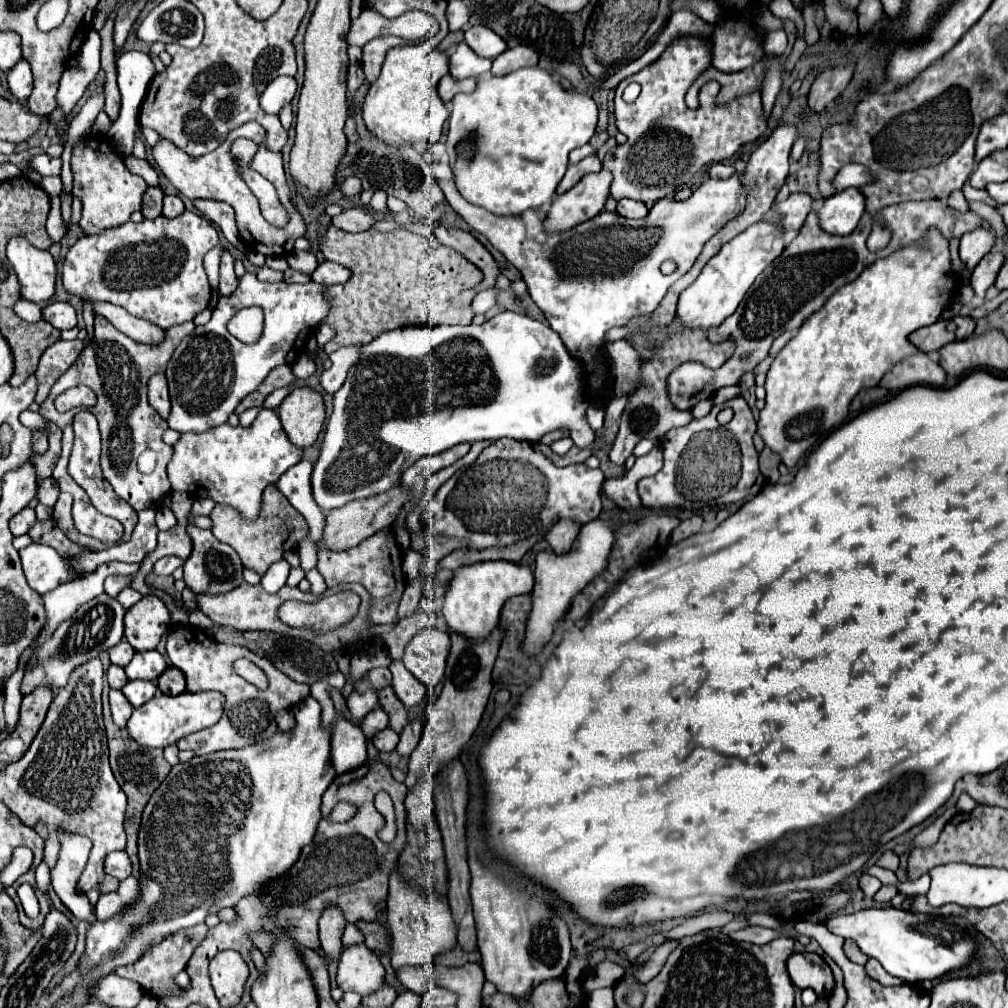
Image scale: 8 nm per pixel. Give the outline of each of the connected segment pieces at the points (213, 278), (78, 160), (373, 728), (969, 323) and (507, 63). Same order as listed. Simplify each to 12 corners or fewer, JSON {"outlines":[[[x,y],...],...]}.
{"outlines":[[[222,246],[212,248],[204,258],[212,292],[218,292],[218,254]],[[110,140],[72,152],[80,226],[98,234],[130,220],[148,188]],[[374,708],[362,720],[362,732],[372,738],[388,728],[388,714]],[[970,316],[950,320],[958,328],[958,340],[970,338],[976,322]],[[530,46],[508,48],[494,58],[492,74],[504,76],[536,66]]]}

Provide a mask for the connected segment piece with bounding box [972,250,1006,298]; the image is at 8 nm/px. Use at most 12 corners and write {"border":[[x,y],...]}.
{"border":[[1000,250],[986,254],[972,272],[978,298],[994,284],[1004,258]]}

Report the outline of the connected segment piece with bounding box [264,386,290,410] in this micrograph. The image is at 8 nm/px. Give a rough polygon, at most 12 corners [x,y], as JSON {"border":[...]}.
{"border":[[288,386],[274,390],[264,408],[278,408],[290,392]]}

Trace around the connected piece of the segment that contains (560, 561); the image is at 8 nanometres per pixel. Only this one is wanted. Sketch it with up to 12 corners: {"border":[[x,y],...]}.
{"border":[[608,522],[582,526],[570,554],[536,556],[524,650],[538,654],[574,594],[608,562]]}

